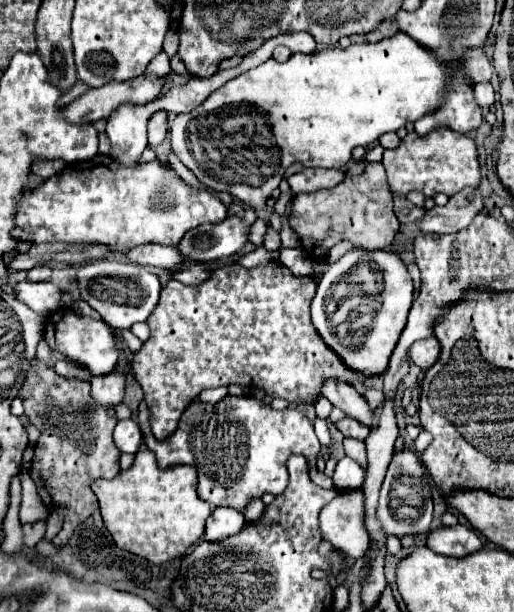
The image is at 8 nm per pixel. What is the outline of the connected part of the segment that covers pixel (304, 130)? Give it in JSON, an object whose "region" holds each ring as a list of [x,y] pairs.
{"region":[[[403,31],[377,43],[353,43],[347,49],[333,47],[309,55],[293,53],[285,63],[269,59],[227,81],[191,113],[175,115],[169,129],[171,149],[179,161],[211,189],[227,191],[255,211],[265,211],[267,199],[279,187],[289,165],[309,163],[309,167],[323,169],[345,167],[355,147],[371,145],[383,133],[397,131],[437,111],[445,99],[447,83],[455,75],[463,75],[471,85],[491,81],[491,59],[481,47],[469,47],[457,63],[445,63],[435,51],[413,41],[413,37]]]}

